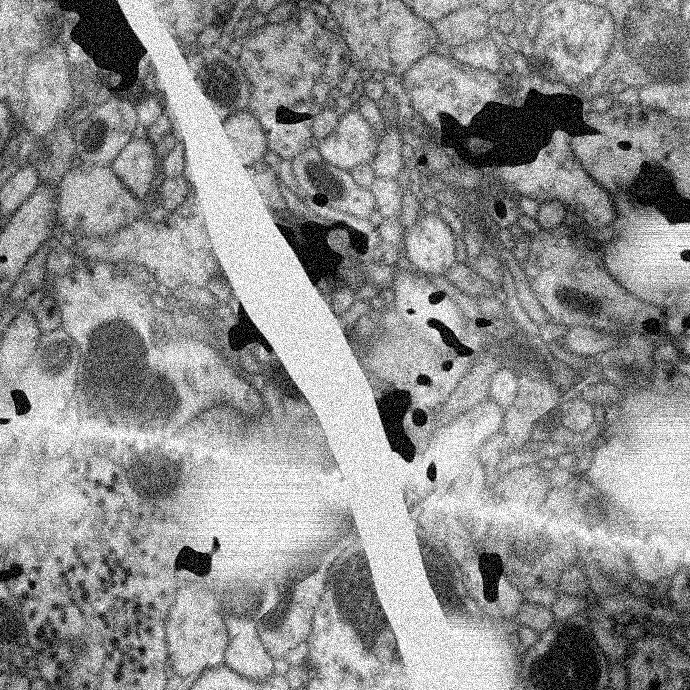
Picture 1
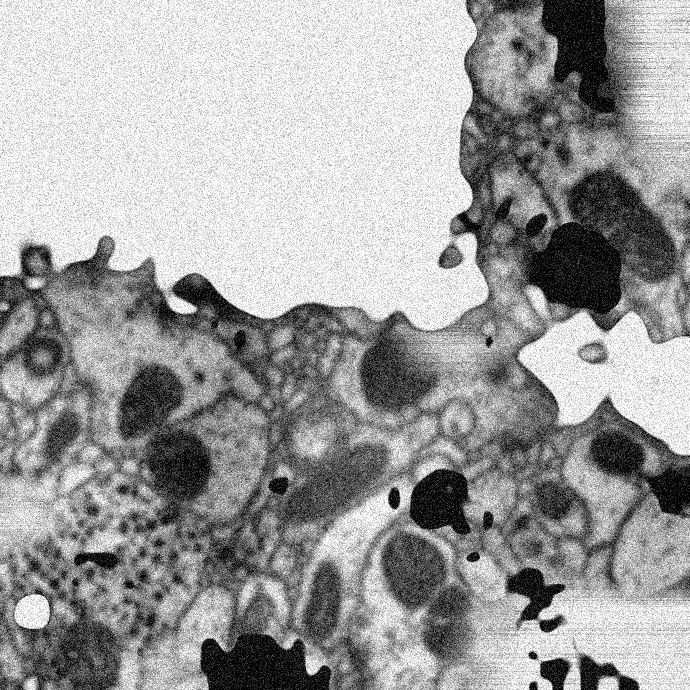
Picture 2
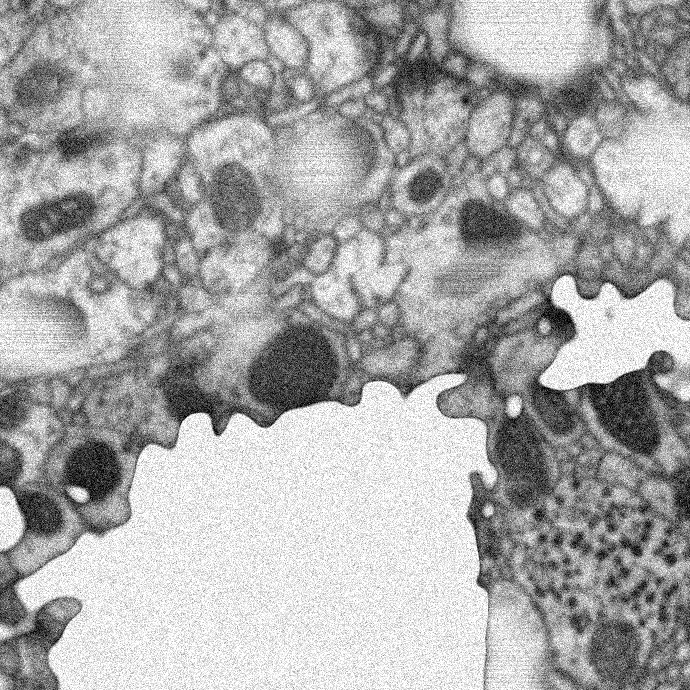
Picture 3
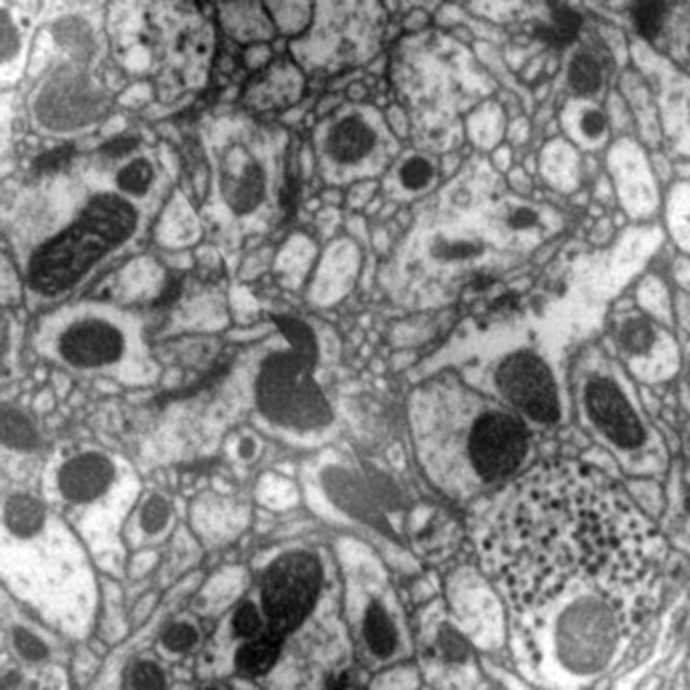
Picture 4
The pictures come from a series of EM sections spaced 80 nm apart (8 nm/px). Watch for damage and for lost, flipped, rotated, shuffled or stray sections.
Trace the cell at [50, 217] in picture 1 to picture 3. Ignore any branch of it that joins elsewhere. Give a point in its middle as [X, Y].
[615, 169]

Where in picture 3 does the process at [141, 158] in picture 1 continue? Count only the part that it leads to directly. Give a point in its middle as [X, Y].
[568, 194]

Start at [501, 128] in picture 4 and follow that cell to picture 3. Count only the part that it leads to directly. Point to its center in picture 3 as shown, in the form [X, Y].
[494, 120]

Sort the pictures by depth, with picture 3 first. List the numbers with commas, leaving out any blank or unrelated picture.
3, 4, 2, 1

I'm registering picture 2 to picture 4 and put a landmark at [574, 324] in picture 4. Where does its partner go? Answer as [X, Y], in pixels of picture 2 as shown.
[102, 343]

